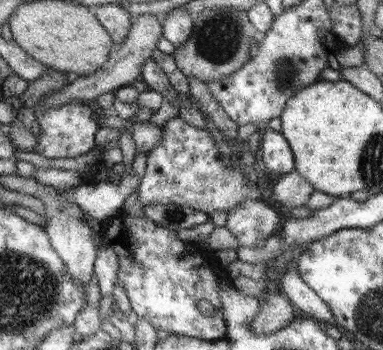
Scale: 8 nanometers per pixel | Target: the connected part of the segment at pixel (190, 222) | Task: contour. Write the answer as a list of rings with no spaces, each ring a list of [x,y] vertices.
[[[144,205],[143,211],[155,223],[175,231],[193,228],[195,225],[210,221],[209,215],[186,205]]]

